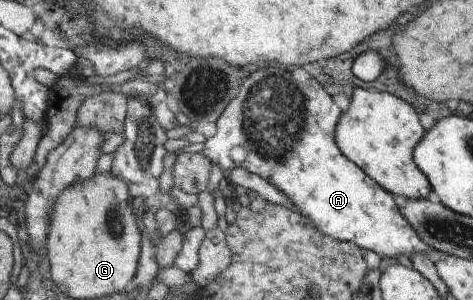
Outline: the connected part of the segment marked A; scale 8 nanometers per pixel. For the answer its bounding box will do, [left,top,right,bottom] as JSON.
[203,68,433,260]

